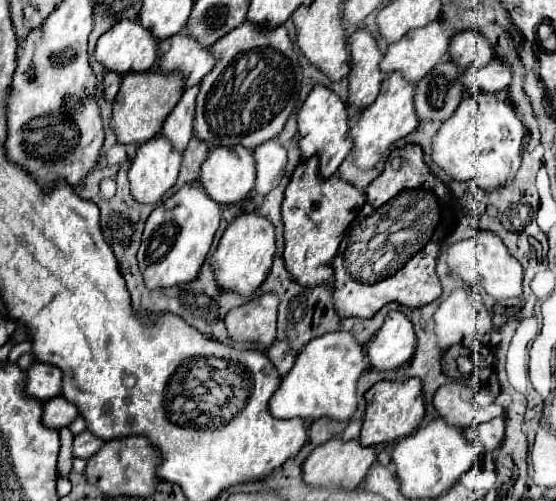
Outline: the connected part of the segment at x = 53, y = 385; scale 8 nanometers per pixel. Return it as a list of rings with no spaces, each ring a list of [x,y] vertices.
[[[32,364],[26,372],[26,392],[40,402],[60,396],[62,390],[62,370],[50,364]]]

